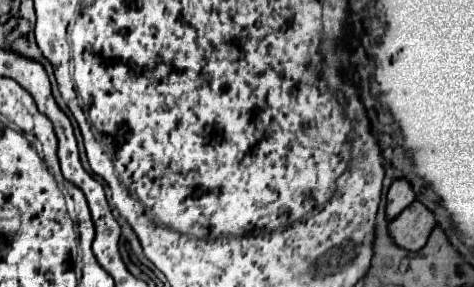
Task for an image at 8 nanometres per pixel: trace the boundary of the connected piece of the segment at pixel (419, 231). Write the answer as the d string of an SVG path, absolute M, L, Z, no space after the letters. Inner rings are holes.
M420 202L410 204L396 220L388 224L388 234L396 246L418 252L434 228L434 214Z

